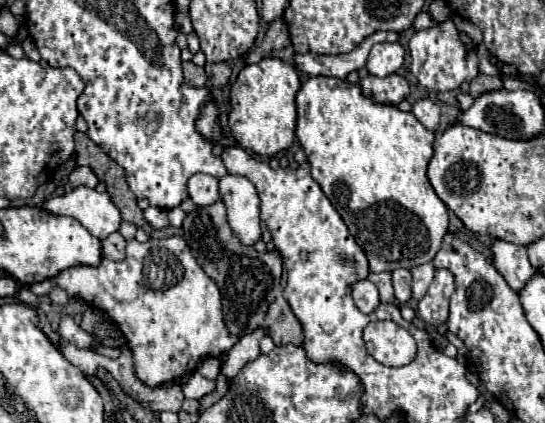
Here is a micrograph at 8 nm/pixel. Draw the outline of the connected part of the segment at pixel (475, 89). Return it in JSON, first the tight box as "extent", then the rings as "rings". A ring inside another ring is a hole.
{"extent":[470,75,502,99],"rings":[[[478,75],[478,79],[474,79],[474,83],[470,83],[470,95],[474,99],[484,93],[500,91],[500,89],[502,89],[502,81],[498,77],[490,77],[490,75]]]}

